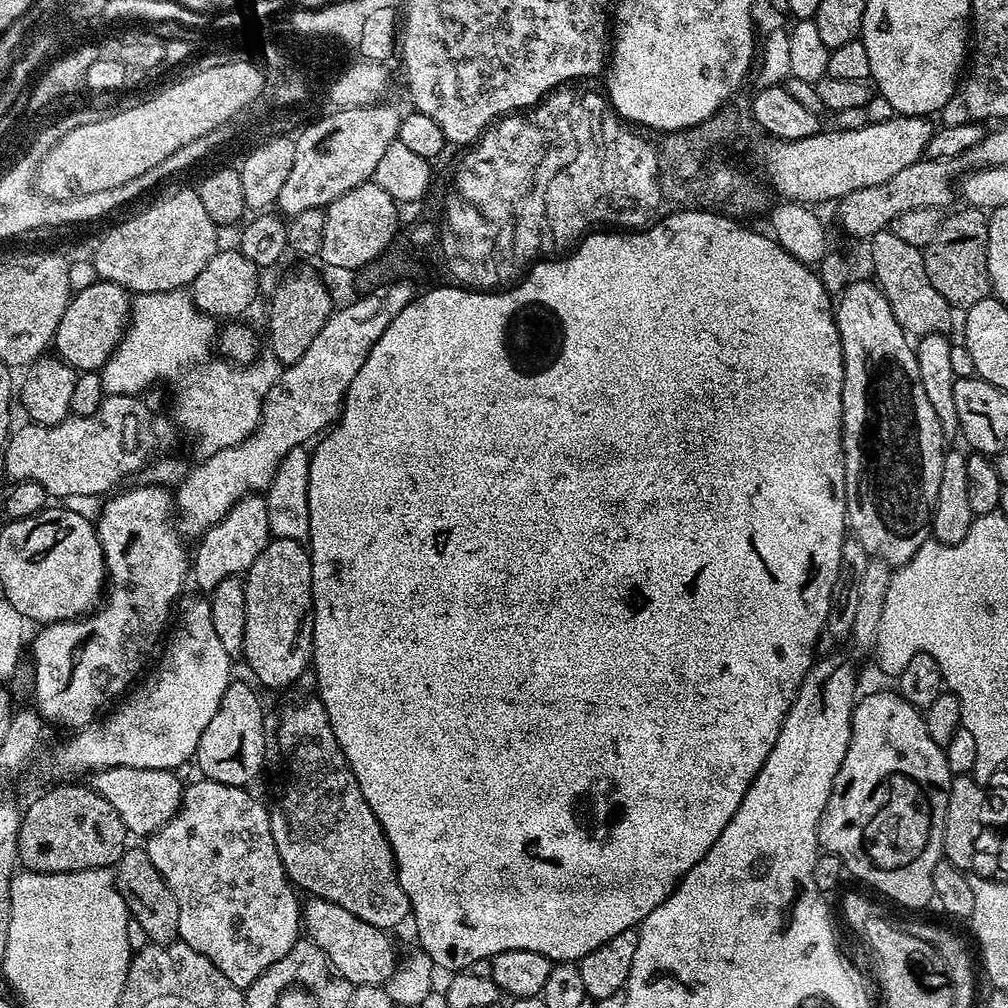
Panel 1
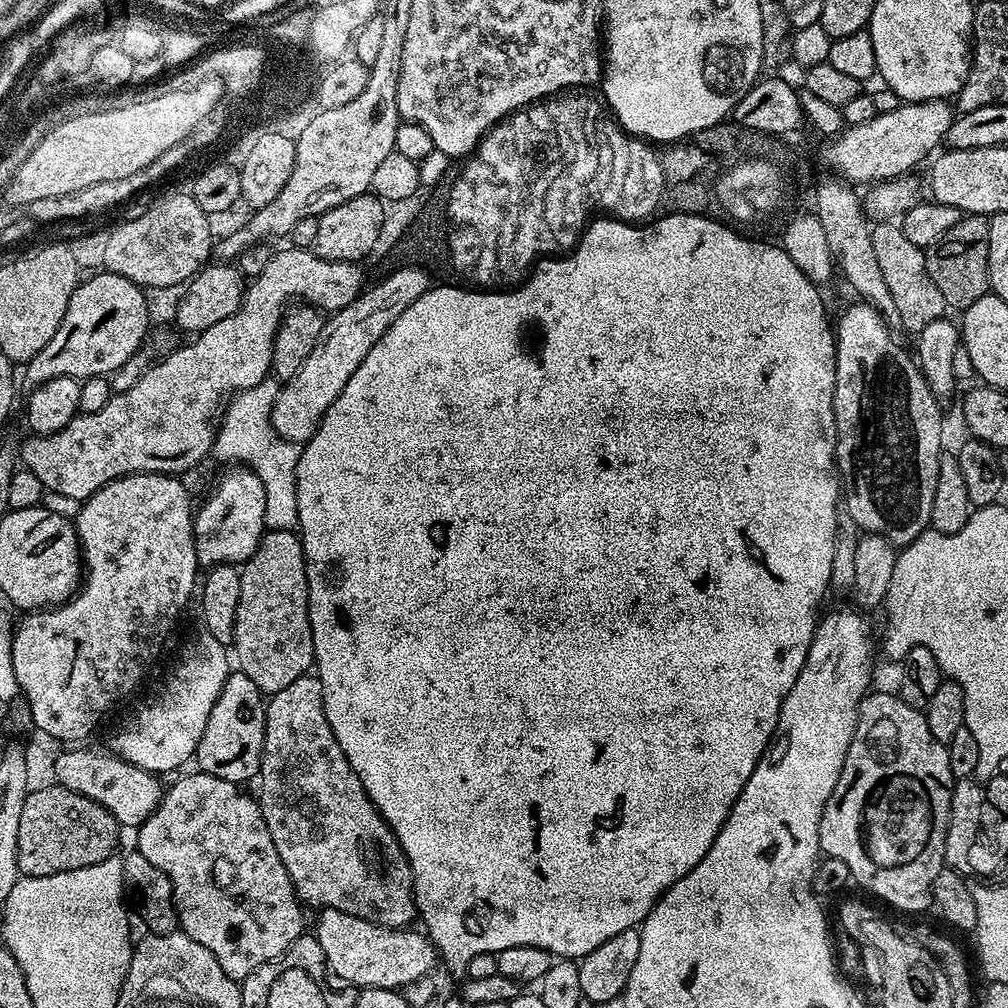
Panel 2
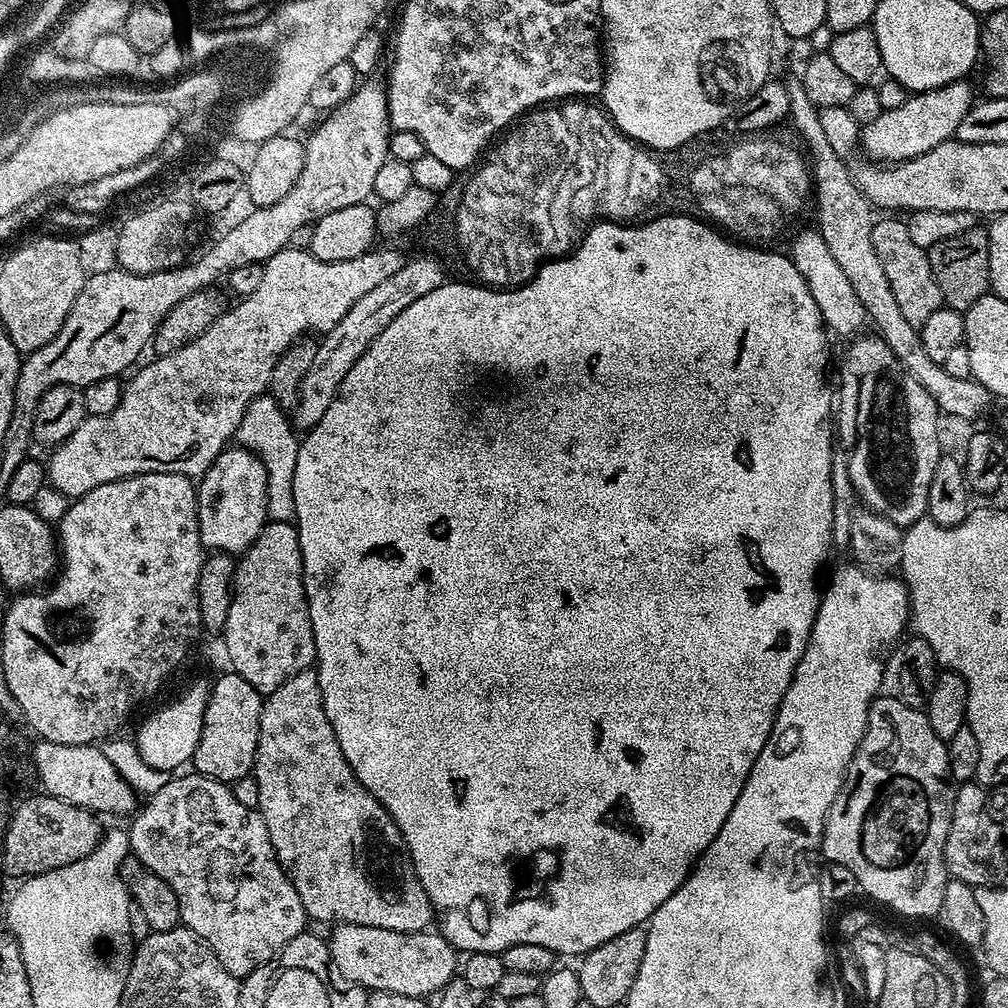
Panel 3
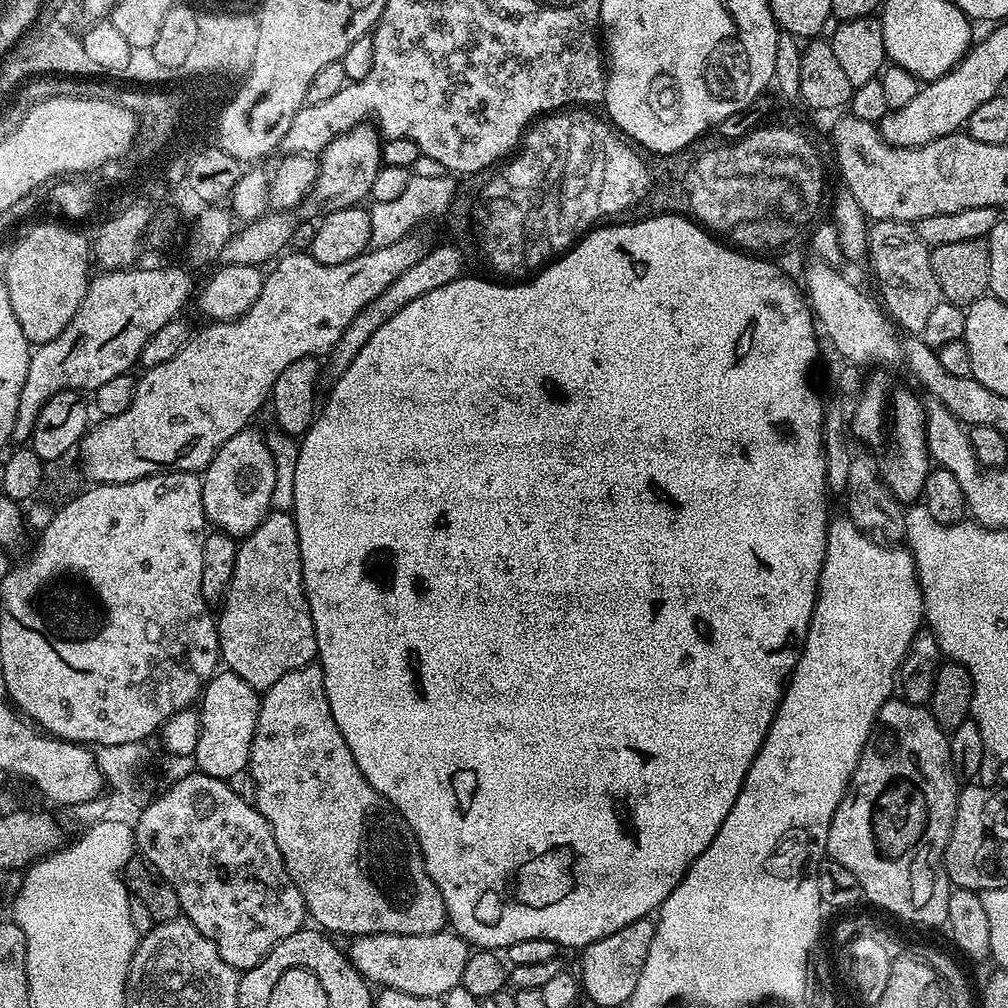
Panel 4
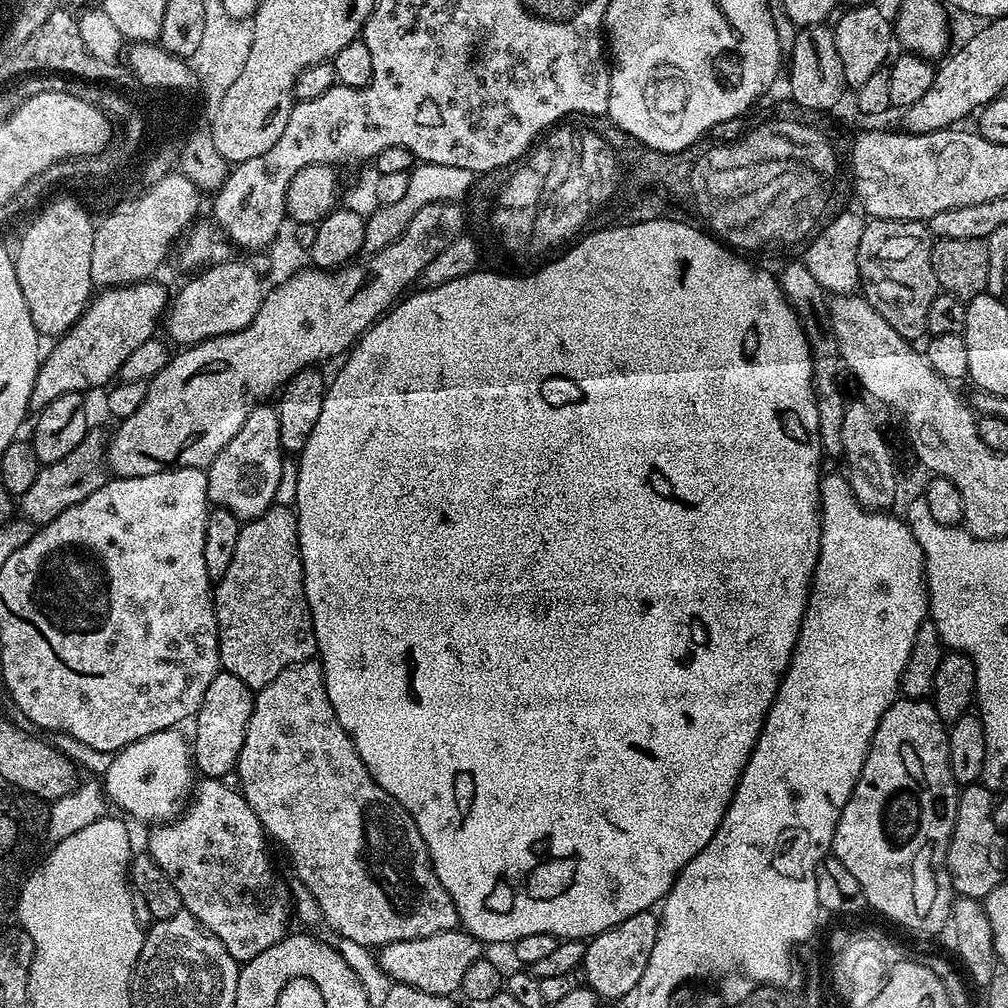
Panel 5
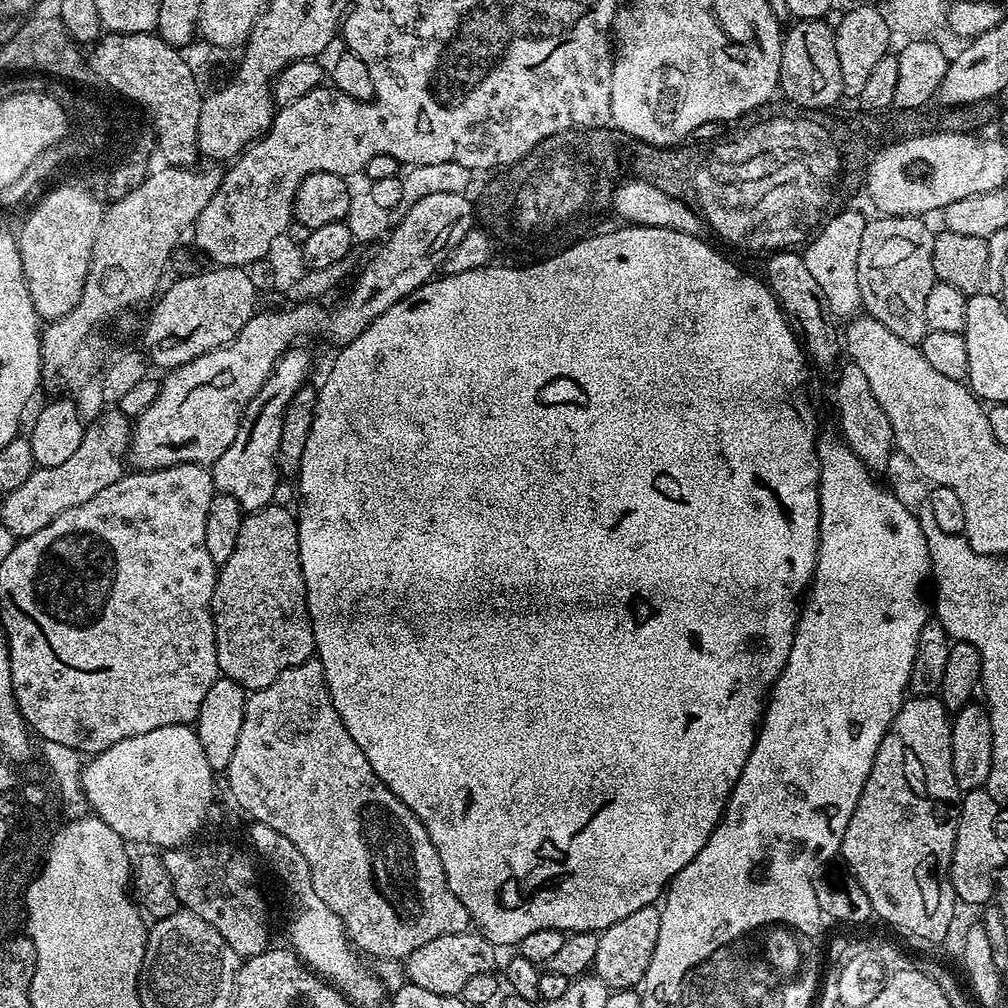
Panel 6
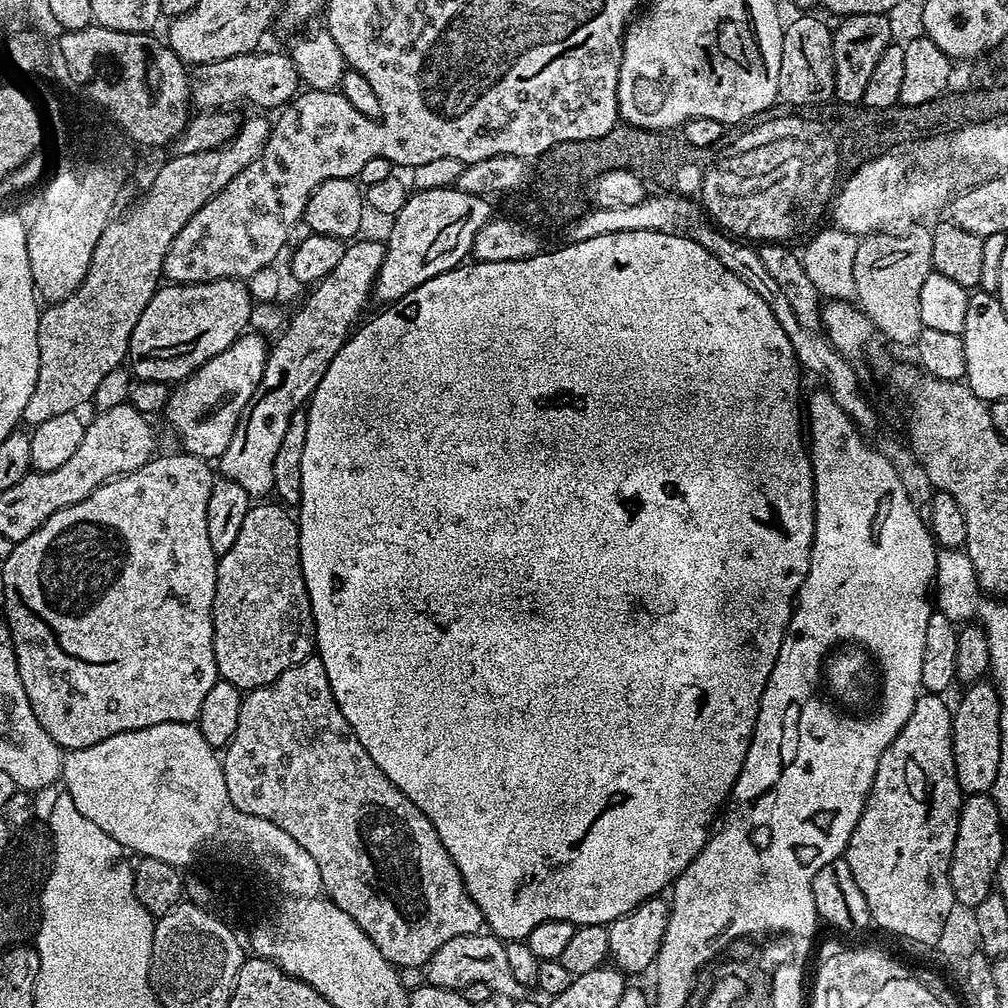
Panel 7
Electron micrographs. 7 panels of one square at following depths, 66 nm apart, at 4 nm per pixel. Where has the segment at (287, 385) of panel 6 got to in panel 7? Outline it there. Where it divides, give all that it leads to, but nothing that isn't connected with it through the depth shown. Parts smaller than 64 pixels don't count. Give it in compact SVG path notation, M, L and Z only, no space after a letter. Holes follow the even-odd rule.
M357 239L355 242L349 243L342 254L342 262L338 262L338 266L334 266L334 270L330 270L327 278L311 289L312 294L297 312L291 313L286 327L279 333L280 341L274 344L268 353L264 373L246 410L240 415L240 421L234 430L234 438L230 438L230 446L226 446L226 450L218 457L219 475L230 482L238 482L238 486L242 486L242 490L246 490L248 497L264 498L267 497L264 495L272 492L274 454L278 454L278 446L282 446L286 426L290 426L290 418L293 414L297 410L303 409L312 399L318 382L322 382L322 374L326 374L326 366L330 366L334 354L338 354L340 347L352 335L354 325L365 315L365 313L363 314L364 307L367 306L368 299L370 301L373 299L376 275L382 266L383 258L383 243L364 239Z

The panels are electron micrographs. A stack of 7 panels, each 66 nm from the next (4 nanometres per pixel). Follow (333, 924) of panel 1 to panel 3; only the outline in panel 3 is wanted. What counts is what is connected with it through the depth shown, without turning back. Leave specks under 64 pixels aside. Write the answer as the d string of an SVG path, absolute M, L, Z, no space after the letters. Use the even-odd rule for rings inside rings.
M336 924L333 929L332 937L329 935L326 940L332 965L351 984L361 984L366 990L428 998L457 975L457 949L439 931L399 932L357 924Z

